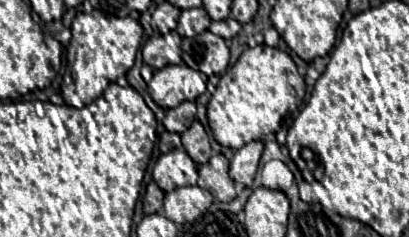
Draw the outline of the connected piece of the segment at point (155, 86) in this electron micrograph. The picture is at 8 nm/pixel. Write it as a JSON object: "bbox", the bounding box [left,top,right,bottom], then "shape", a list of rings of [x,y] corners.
{"bbox":[148,65,206,109],"shape":[[[168,65],[154,71],[148,83],[148,93],[162,109],[172,109],[182,101],[196,101],[206,91],[202,75],[188,65]]]}

